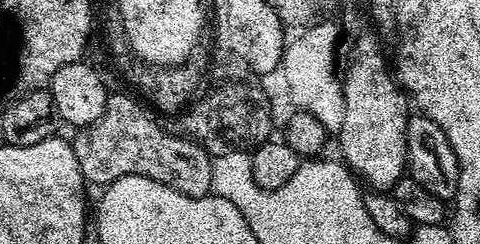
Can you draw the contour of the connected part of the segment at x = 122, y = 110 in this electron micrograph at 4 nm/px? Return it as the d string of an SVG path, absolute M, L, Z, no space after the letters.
M112 93L99 119L76 133L79 135L73 138L73 145L84 183L106 188L125 176L145 176L190 198L208 197L212 193L213 158L191 138L162 130L147 115L148 107L143 106L138 106L127 94Z

